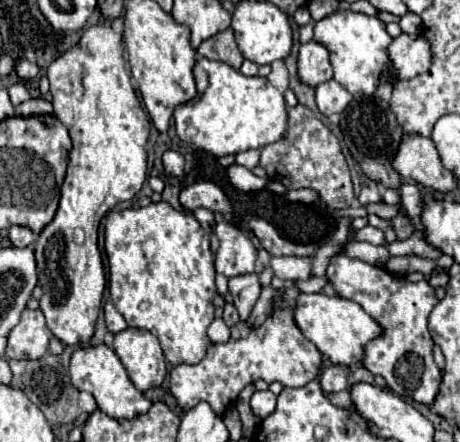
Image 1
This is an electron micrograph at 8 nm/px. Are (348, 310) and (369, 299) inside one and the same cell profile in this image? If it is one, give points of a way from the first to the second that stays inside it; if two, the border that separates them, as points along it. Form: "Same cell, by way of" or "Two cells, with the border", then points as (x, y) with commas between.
Two cells, with the border (337, 295), (341, 298), (357, 302), (382, 328), (381, 335), (366, 343), (361, 364)

